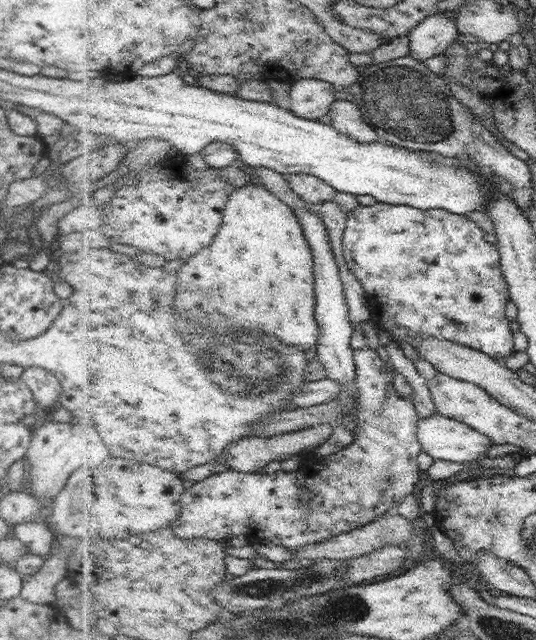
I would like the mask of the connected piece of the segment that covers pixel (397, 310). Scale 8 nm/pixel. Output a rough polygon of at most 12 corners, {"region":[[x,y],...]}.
{"region":[[380,201],[344,254],[393,340],[515,352],[497,242]]}

